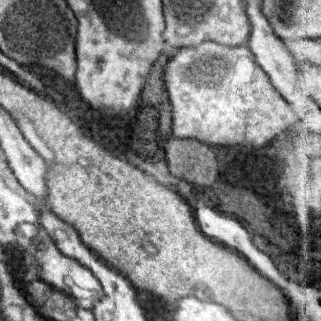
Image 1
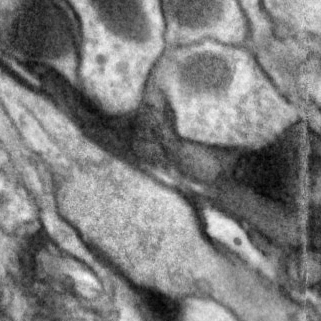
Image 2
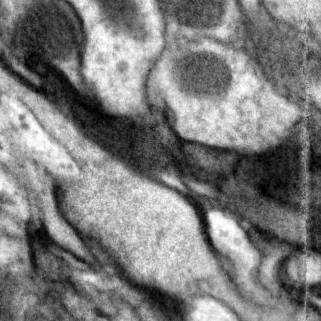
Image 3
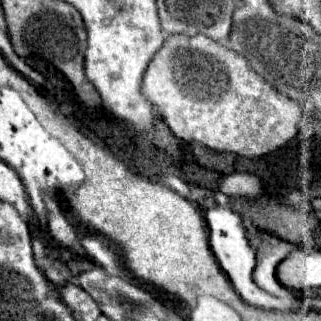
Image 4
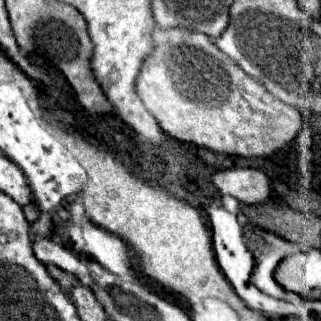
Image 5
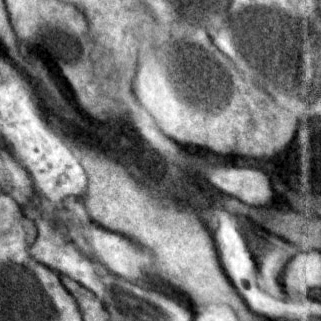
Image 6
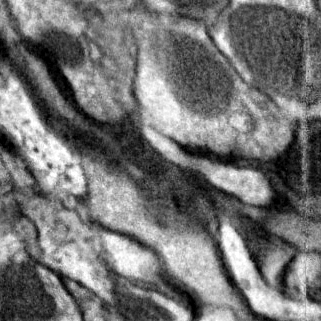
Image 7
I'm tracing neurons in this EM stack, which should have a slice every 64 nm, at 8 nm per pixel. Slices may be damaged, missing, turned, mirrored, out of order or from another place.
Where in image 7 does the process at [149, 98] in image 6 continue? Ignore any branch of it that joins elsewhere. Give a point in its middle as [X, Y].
[188, 90]

